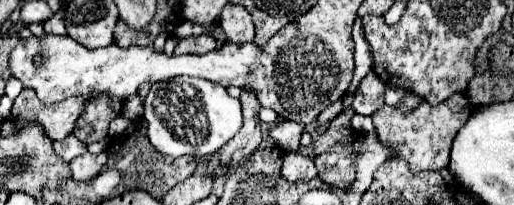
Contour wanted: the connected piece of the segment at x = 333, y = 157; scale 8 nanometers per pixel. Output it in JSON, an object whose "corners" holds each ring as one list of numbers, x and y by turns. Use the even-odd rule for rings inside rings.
{"corners":[[333,147,327,153,315,157,315,167,319,177,337,189,347,189,353,185,355,167,353,167,353,151,345,151,341,147]]}

